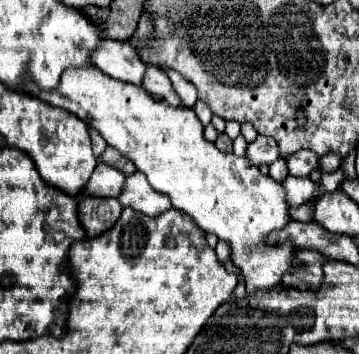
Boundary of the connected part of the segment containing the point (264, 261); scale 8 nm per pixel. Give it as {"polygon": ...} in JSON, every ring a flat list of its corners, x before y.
{"polygon":[[95,66,65,70,55,90,43,90,35,82,23,82,21,90,87,122,109,146,133,160,151,186,171,198,173,208,189,214,203,232,227,240,233,248,231,260,241,268,249,294,277,286,281,276,291,272,295,248,289,242,281,246,263,244,265,234,289,222,281,182,261,174,247,158,225,154,207,142,193,108,173,108,165,100,147,94,141,86,111,78]]}

